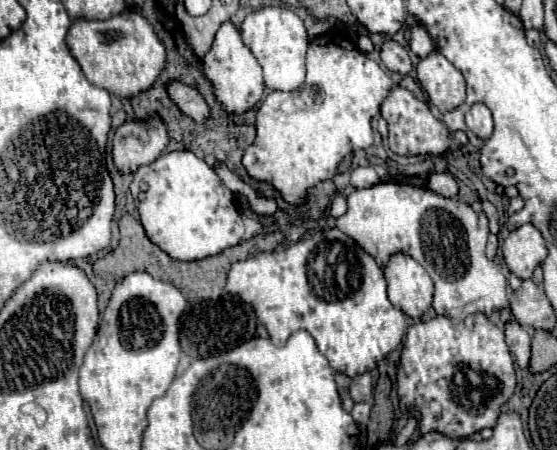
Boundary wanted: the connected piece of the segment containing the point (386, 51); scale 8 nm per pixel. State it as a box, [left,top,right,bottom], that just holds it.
[380,40,412,74]

